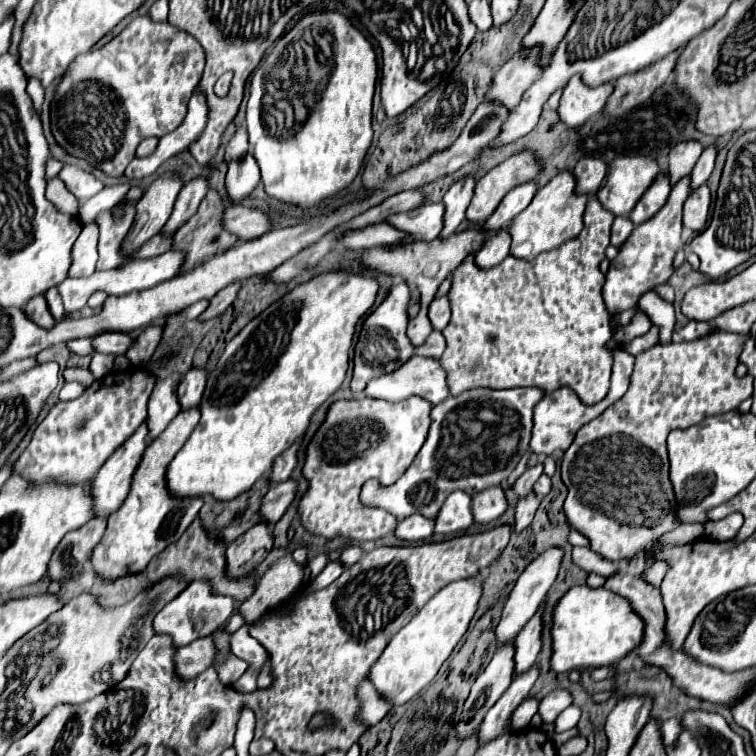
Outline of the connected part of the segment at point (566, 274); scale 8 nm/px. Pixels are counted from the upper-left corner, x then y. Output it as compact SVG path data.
M591 197L583 215L583 231L563 247L537 255L531 263L507 257L497 267L481 269L477 267L473 253L463 259L463 263L451 273L451 289L447 297L453 315L443 329L447 349L439 359L447 373L447 387L453 397L475 387L511 389L529 385L541 387L545 393L567 385L587 405L597 403L607 395L611 375L611 353L607 343L613 337L613 331L609 327L611 317L605 313L601 297L605 277L599 271L599 263L605 259L605 249L609 247L613 219L615 215L607 213L607 209Z

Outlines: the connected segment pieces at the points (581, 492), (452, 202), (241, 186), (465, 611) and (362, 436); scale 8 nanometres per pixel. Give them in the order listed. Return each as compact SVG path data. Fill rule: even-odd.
M715 329L711 335L691 343L653 345L635 357L635 369L627 393L615 405L607 407L603 415L595 417L595 421L589 421L583 425L583 429L579 429L571 449L567 449L563 455L561 477L569 489L565 499L565 517L573 529L589 539L591 551L605 559L619 561L631 557L637 549L651 547L659 535L677 527L673 517L675 495L669 481L665 439L673 429L687 429L705 417L733 411L741 401L751 397L753 377L747 375L739 379L735 374L739 363L737 357L745 339L745 335Z
M465 177L461 181L457 181L443 197L445 203L445 215L443 215L443 231L441 231L441 239L449 239L455 229L459 227L459 223L465 219L465 209L471 201L473 195L473 187L475 187L475 179L473 177Z
M247 153L239 161L231 161L227 179L225 179L225 189L227 189L229 201L241 203L245 197L251 195L251 191L257 187L259 181L261 181L259 165L251 153Z
M481 577L453 581L451 585L443 587L435 597L431 597L429 603L387 643L383 655L369 669L367 679L391 707L405 705L411 697L415 697L433 681L439 667L465 635L469 621L477 611L479 597Z
M409 397L399 403L389 403L381 399L347 399L347 401L335 401L327 409L325 421L309 441L305 449L305 463L303 463L303 477L307 479L309 487L307 493L301 497L297 505L297 517L301 519L301 525L305 531L325 537L325 539L379 539L387 535L395 527L395 517L383 509L371 509L359 503L359 491L361 485L367 479L379 479L379 481L397 481L405 469L411 465L415 455L425 443L427 431L429 431L429 411L431 405L421 397Z

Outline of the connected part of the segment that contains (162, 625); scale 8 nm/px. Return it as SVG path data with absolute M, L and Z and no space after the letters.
M193 581L183 593L179 593L173 601L169 601L169 605L165 605L153 621L153 631L165 633L173 639L175 647L187 645L199 637L211 636L213 631L217 631L221 627L221 623L229 617L233 609L233 599L231 597L223 597L223 595L213 595L209 589L207 581Z

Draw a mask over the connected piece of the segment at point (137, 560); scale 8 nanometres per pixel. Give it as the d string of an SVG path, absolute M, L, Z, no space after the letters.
M199 409L181 411L169 423L169 427L147 445L143 459L139 461L135 469L135 477L131 481L127 499L109 517L105 535L93 551L91 565L95 573L99 573L99 577L123 577L123 573L139 573L139 569L145 569L149 561L155 555L159 555L171 541L175 543L197 517L203 505L203 499L201 497L175 499L167 493L163 479L165 479L165 467L177 455L177 451L185 445L185 441L189 439L189 433L199 423L199 417L201 417Z

